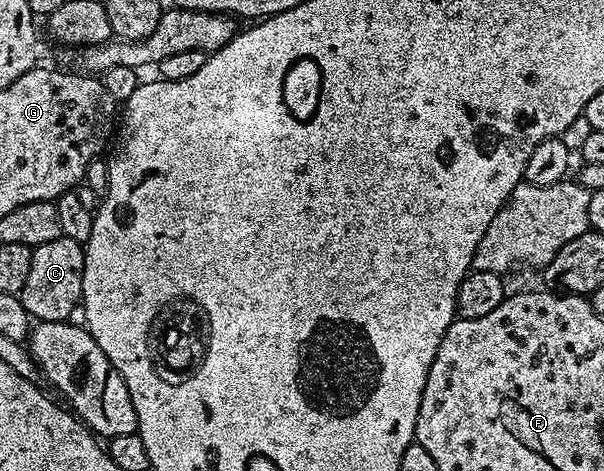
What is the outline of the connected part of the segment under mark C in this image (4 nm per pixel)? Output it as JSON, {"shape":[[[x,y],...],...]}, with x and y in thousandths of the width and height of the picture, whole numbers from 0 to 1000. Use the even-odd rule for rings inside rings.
{"shape":[[[104,499],[91,514],[78,514],[55,529],[51,573],[45,580],[45,599],[31,626],[56,682],[98,684],[114,677],[118,658],[129,654],[134,643],[139,563],[137,520]]]}

